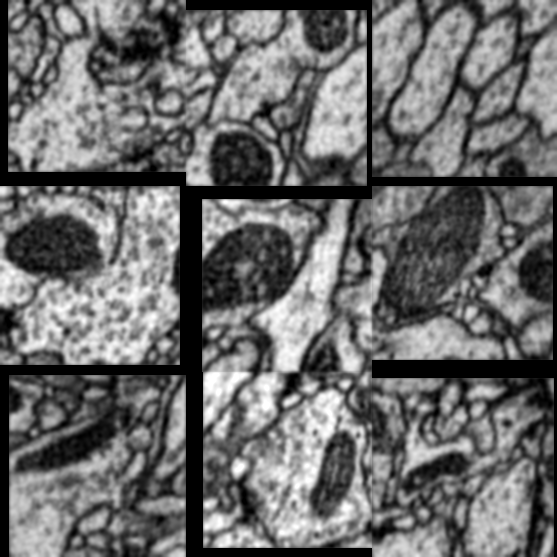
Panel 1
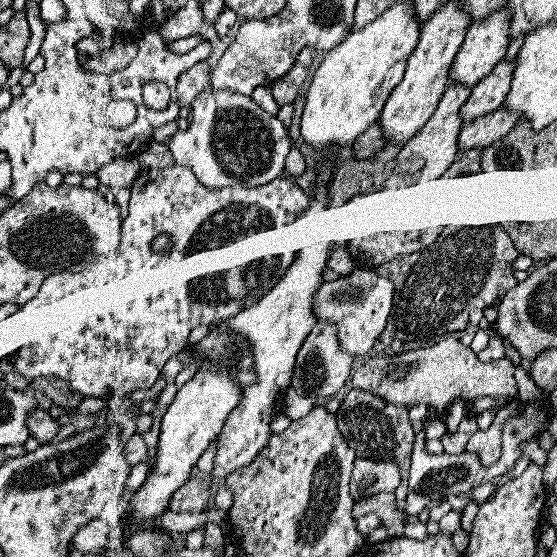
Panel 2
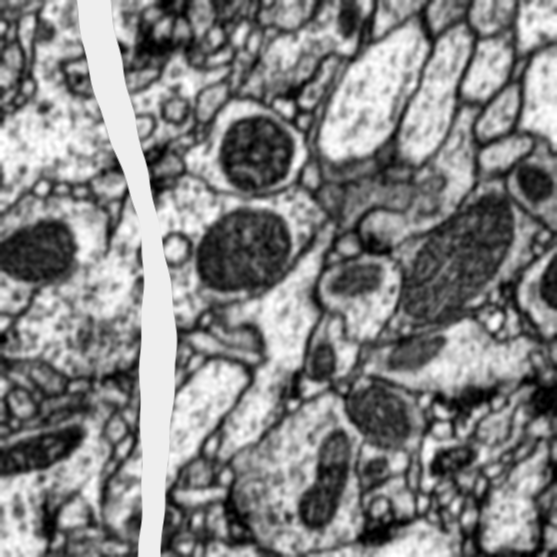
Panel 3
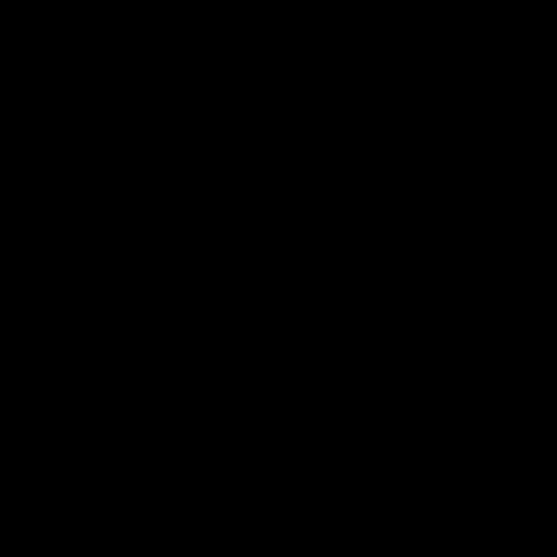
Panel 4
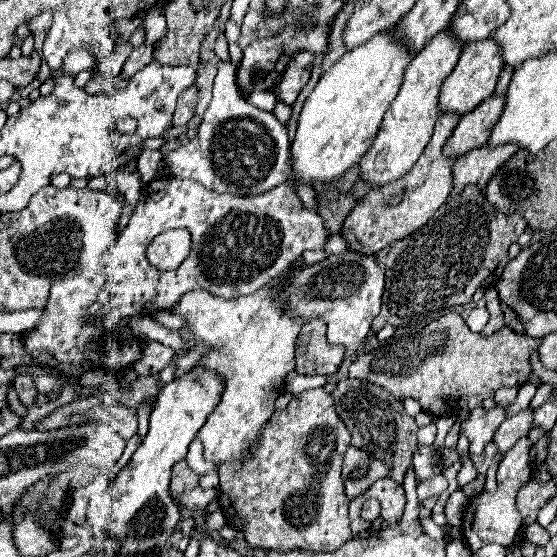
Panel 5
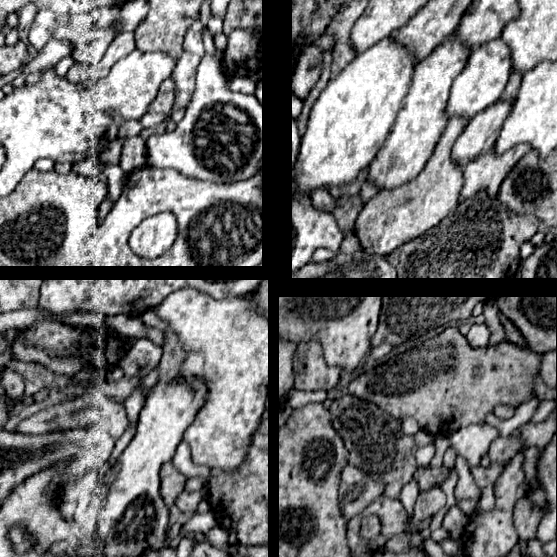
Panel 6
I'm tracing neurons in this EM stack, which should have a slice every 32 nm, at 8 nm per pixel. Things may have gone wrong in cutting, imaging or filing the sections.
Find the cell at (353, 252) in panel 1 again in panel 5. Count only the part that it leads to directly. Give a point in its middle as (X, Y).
(336, 244)

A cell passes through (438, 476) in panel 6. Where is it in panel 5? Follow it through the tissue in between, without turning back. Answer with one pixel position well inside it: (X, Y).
(428, 461)

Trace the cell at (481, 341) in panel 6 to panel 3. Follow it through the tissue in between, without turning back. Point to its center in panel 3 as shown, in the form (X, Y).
(496, 320)

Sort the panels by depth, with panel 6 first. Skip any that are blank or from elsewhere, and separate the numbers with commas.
6, 5, 3, 2, 1

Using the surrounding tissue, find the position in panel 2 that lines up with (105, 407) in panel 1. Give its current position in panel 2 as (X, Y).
(102, 422)

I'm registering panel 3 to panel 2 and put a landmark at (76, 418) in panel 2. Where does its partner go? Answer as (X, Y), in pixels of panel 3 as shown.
(60, 401)

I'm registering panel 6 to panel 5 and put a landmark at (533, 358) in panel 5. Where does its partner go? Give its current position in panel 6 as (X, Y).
(531, 376)

